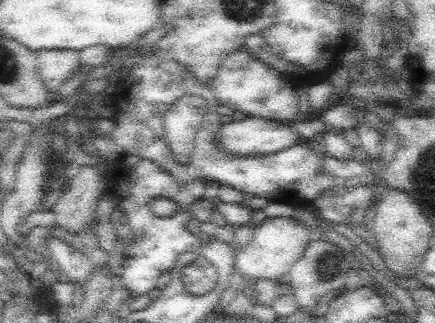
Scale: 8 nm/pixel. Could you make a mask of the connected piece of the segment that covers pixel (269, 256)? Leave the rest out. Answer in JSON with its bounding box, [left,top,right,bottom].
[234,217,312,283]

